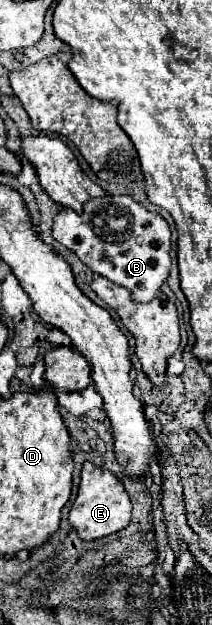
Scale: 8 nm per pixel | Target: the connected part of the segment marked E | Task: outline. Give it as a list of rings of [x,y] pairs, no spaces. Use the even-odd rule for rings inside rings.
[[[85,461],[81,471],[79,493],[69,511],[69,523],[75,527],[79,537],[85,541],[99,539],[121,531],[123,527],[129,525],[129,521],[131,521],[131,501],[121,481],[109,469],[101,469],[95,463]]]

